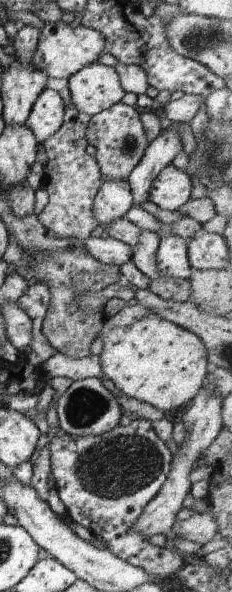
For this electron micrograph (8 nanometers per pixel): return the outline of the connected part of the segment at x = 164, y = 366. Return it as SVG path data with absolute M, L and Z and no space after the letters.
M150 315L128 325L112 327L103 337L101 371L128 397L150 403L160 411L180 409L198 395L211 367L204 343L179 325Z

